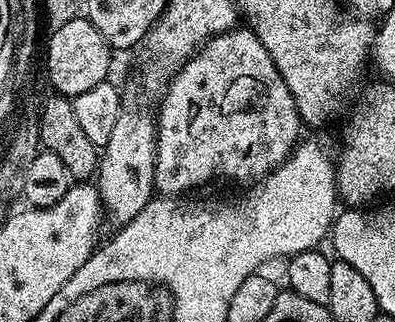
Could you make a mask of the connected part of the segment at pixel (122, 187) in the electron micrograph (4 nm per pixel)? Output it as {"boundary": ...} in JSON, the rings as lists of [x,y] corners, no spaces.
{"boundary":[[[124,105],[121,116],[117,116],[117,124],[109,136],[109,144],[101,147],[99,169],[97,171],[97,189],[99,198],[103,201],[106,221],[112,222],[112,227],[118,228],[145,204],[149,204],[155,188],[155,123],[156,115],[151,114],[143,106]]]}

